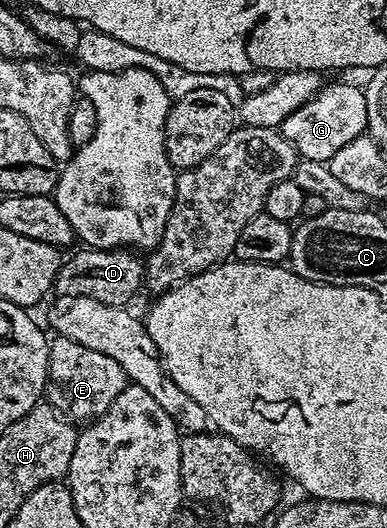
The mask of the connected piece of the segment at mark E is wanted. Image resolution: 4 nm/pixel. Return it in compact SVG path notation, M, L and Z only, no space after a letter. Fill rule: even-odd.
M56 336L50 342L51 354L47 360L47 387L45 397L56 409L62 411L67 420L72 423L90 423L96 421L105 411L109 411L109 403L121 395L121 391L127 386L127 373L117 363L117 359L109 359L109 355L101 355L101 351L90 350L73 339Z

